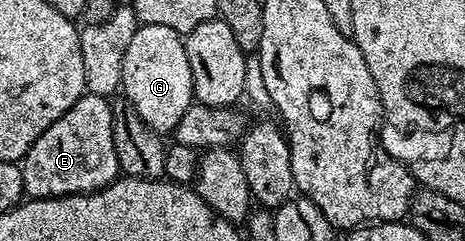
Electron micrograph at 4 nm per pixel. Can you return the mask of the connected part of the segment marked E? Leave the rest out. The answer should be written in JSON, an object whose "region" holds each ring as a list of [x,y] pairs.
{"region":[[[85,94],[30,146],[20,164],[20,173],[25,193],[33,200],[45,200],[51,196],[77,196],[80,192],[97,192],[108,184],[113,184],[121,175],[118,154],[114,150],[114,130],[112,129],[112,106],[105,97]]]}

